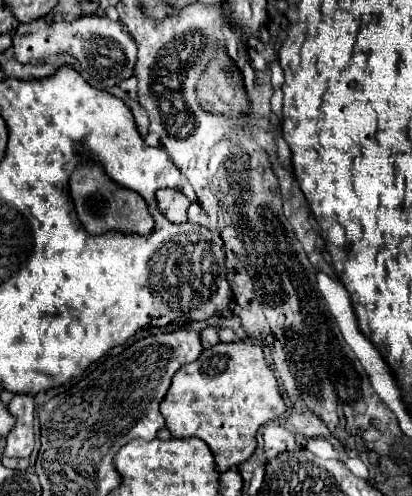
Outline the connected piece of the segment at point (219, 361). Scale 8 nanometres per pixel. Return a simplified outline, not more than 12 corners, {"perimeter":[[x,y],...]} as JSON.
{"perimeter":[[221,342],[161,402],[219,472],[287,410],[261,346]]}

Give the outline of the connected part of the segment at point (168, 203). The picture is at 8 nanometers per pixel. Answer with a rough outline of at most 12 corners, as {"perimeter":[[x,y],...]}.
{"perimeter":[[159,190],[167,220],[185,222],[189,200],[181,190]]}

